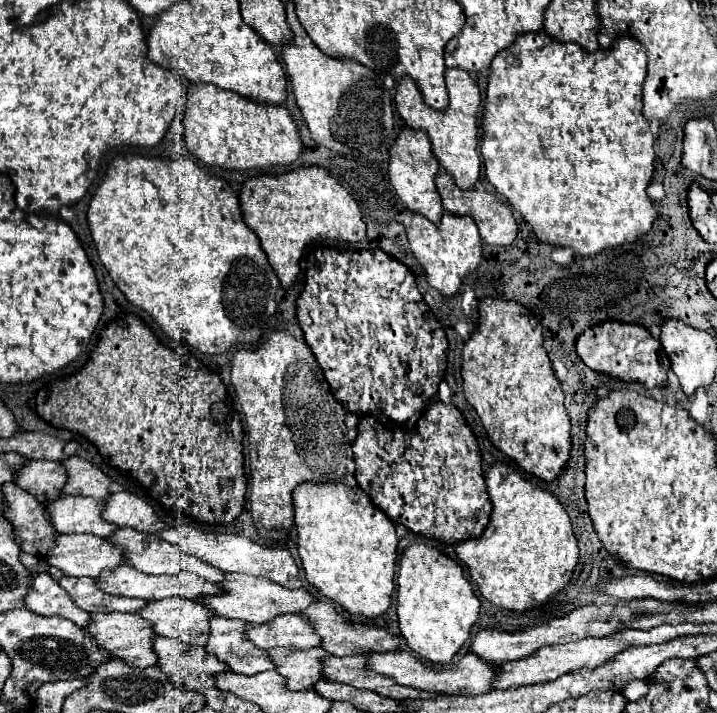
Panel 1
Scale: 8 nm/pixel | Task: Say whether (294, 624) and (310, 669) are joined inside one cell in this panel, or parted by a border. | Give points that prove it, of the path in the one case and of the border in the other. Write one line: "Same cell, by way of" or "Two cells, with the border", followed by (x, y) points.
Two cells, with the border (268, 651), (270, 648), (275, 647), (286, 647), (295, 649), (312, 649), (320, 647)

